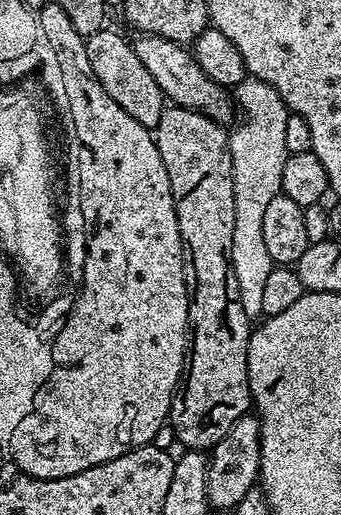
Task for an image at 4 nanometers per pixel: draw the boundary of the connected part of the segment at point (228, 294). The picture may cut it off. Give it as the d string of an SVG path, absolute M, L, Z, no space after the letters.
M167 106L153 129L153 135L161 162L165 162L165 170L169 170L169 186L175 203L177 226L181 230L183 269L189 289L189 347L183 378L171 399L169 424L175 427L175 436L184 444L184 449L210 450L253 408L247 373L247 341L253 328L242 309L237 277L229 259L234 228L234 172L229 132L224 125L215 124L197 110Z

